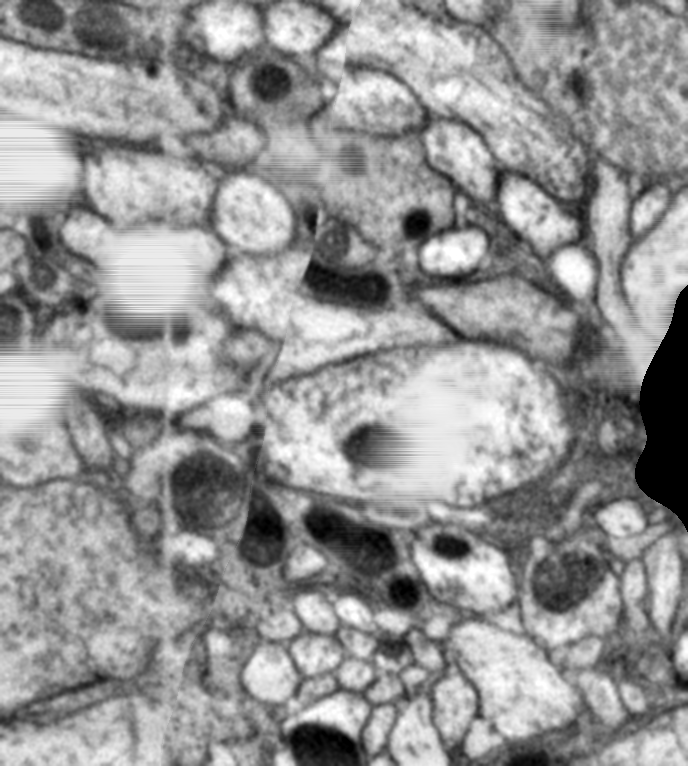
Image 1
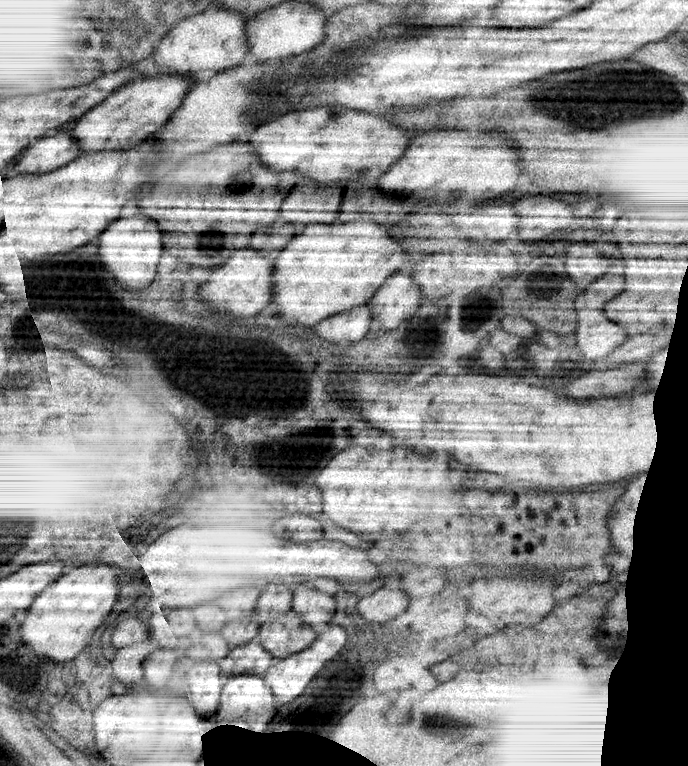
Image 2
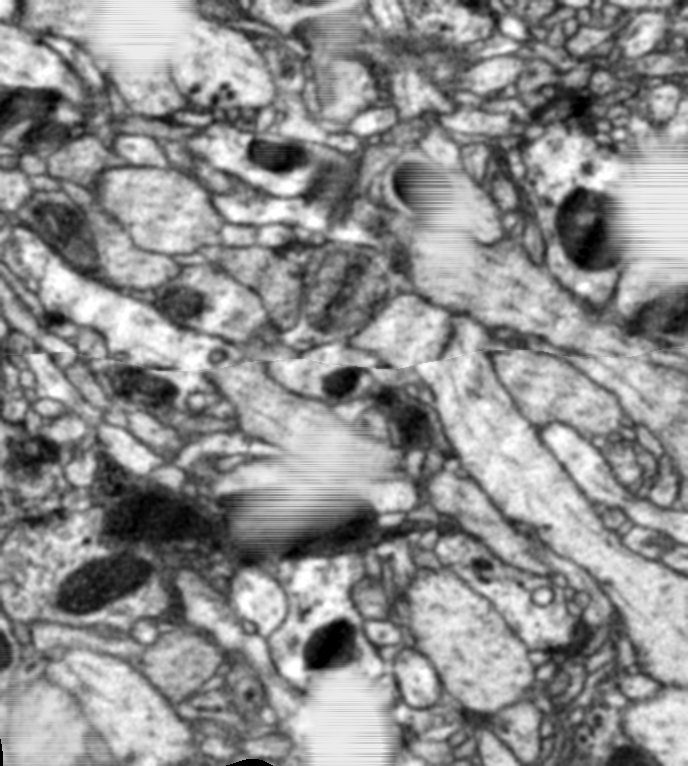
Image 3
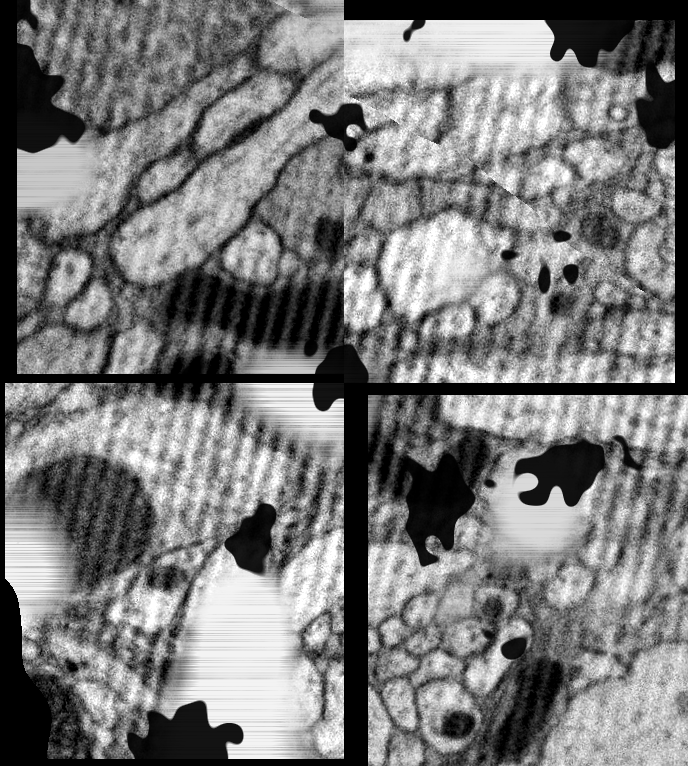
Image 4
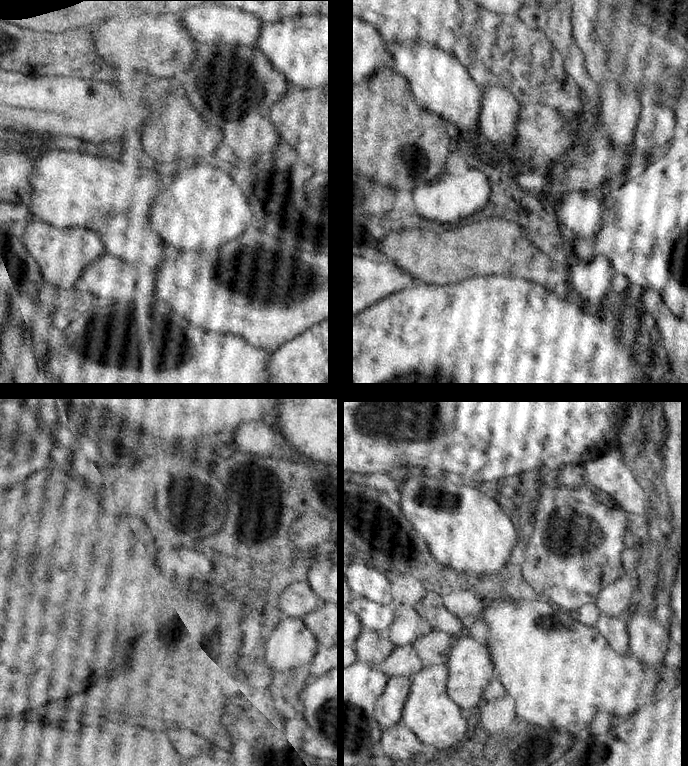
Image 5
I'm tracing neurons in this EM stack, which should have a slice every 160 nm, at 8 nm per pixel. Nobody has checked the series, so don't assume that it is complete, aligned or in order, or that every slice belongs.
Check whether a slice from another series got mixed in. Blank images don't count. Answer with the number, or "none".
3

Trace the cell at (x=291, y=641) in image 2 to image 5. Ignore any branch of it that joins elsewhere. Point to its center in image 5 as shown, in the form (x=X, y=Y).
(x=331, y=624)

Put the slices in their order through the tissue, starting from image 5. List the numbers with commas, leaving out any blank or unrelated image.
5, 1, 4, 2

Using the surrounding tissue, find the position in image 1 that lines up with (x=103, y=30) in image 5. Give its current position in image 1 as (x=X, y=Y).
(x=145, y=13)

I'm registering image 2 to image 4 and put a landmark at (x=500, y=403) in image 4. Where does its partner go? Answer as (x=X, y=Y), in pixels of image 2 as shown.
(x=355, y=405)

